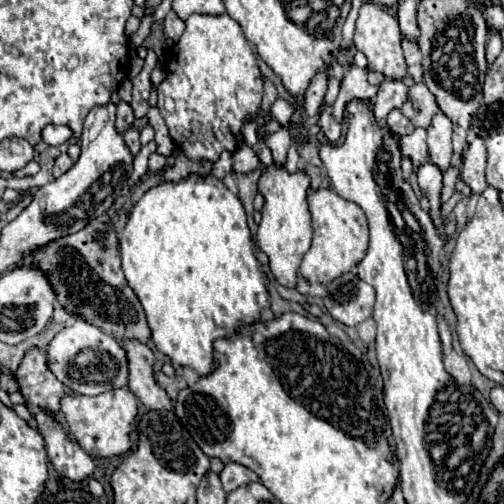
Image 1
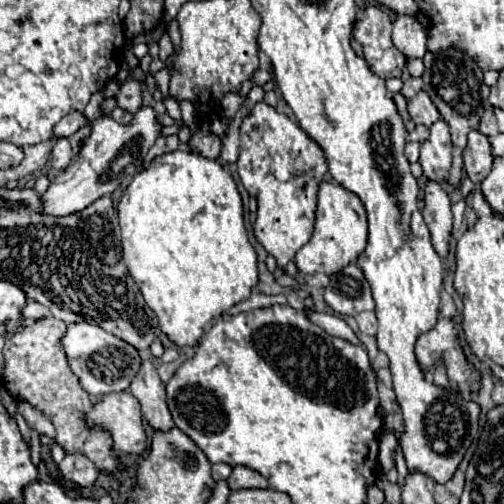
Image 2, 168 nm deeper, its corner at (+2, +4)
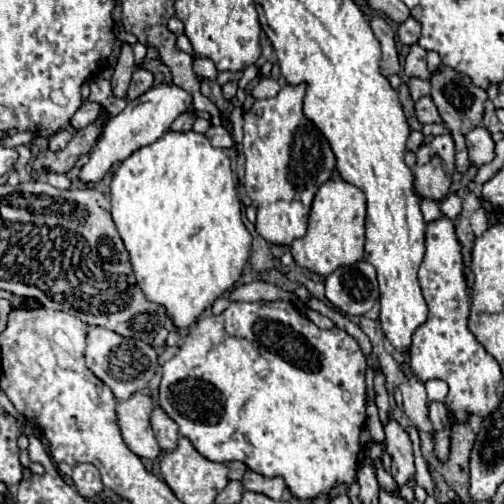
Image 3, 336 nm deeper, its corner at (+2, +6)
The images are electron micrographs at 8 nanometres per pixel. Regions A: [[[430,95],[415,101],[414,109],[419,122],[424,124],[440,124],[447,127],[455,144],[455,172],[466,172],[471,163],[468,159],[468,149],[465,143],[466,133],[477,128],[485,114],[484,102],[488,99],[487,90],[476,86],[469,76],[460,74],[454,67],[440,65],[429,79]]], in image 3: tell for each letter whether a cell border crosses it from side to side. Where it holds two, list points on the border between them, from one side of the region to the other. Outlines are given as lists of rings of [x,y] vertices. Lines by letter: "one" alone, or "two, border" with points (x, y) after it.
A: two, border (430, 95), (437, 109), (444, 123)

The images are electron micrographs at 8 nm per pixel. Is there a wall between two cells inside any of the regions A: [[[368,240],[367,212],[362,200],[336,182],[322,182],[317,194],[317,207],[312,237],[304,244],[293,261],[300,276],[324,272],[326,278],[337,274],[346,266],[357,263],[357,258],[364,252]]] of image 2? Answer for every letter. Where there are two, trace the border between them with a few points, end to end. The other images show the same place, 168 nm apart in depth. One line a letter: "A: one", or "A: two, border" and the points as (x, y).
A: one

